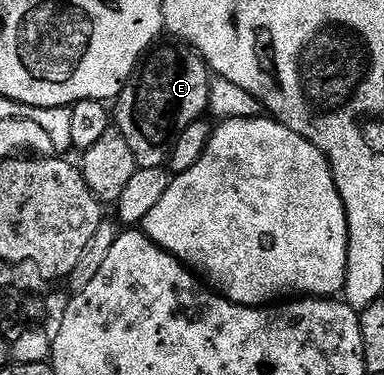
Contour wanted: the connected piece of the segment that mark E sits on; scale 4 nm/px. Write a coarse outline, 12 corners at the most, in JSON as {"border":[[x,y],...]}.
{"border":[[161,41],[115,100],[138,167],[209,110],[211,72]]}

